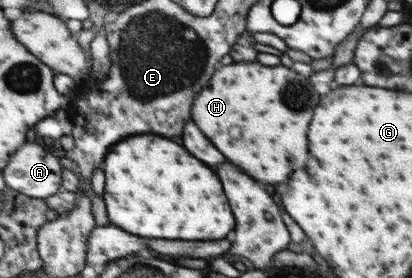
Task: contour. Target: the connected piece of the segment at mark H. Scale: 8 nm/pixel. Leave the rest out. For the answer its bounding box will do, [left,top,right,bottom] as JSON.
[192,63,318,185]

